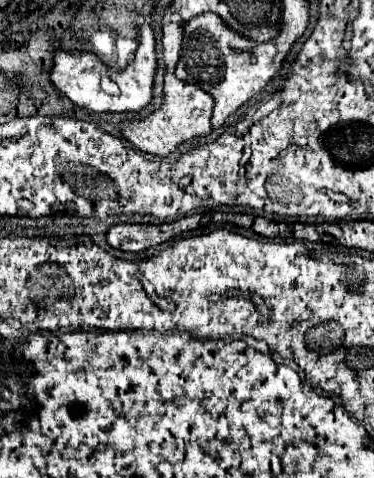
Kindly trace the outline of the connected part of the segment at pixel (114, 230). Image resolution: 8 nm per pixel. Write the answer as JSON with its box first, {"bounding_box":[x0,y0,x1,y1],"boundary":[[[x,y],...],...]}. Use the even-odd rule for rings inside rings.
{"bounding_box":[108,222,184,252],"boundary":[[[184,222],[174,224],[118,224],[108,230],[108,244],[114,250],[122,252],[142,252],[152,246],[158,246],[184,230]]]}

